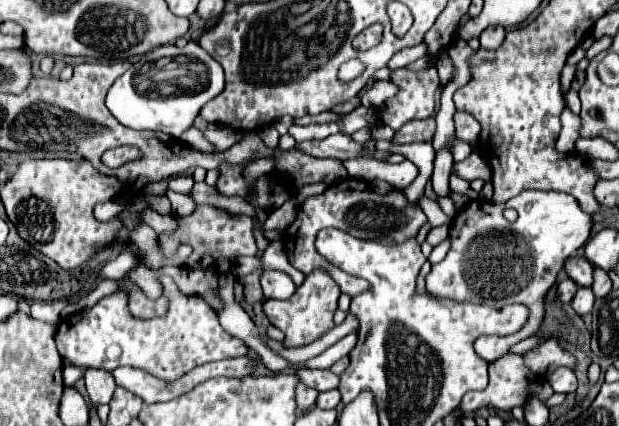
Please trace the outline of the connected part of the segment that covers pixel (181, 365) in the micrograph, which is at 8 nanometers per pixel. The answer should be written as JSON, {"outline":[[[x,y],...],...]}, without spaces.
{"outline":[[[147,224],[133,230],[131,238],[147,258],[145,266],[153,272],[161,272],[159,282],[163,286],[163,294],[167,294],[169,298],[167,314],[151,320],[135,318],[131,316],[127,306],[129,304],[127,292],[113,292],[111,296],[101,298],[93,308],[79,310],[63,318],[55,336],[59,354],[67,358],[71,364],[103,368],[103,370],[115,370],[117,366],[133,366],[133,368],[149,370],[151,374],[163,380],[177,380],[189,370],[193,370],[195,366],[207,362],[247,354],[245,342],[227,334],[221,328],[217,320],[217,312],[201,296],[181,294],[173,278],[169,274],[163,274],[167,268],[177,266],[175,260],[185,258],[185,254],[191,254],[193,248],[189,244],[179,244],[175,254],[171,258],[165,258],[161,254],[157,232]]]}

